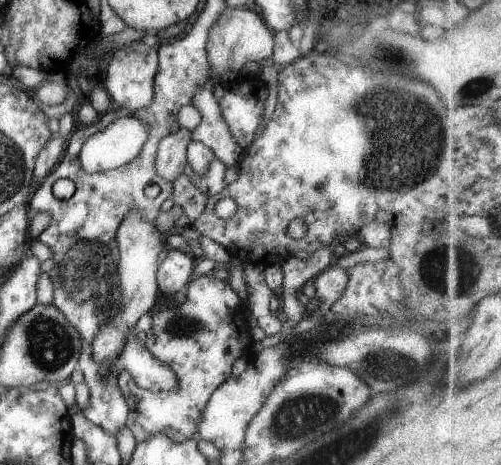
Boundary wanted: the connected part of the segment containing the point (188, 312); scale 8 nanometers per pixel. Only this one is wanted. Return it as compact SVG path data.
M207 273L187 284L183 292L187 296L185 303L180 303L177 307L161 307L155 315L152 315L152 324L145 333L144 341L145 349L157 361L173 371L177 391L172 393L138 388L125 370L119 373L118 388L128 405L124 425L129 428L136 443L153 434L165 434L172 442L177 443L196 437L197 424L200 423L209 396L231 375L233 361L253 344L249 334L249 323L243 313L244 308L240 306L240 297L227 284Z

